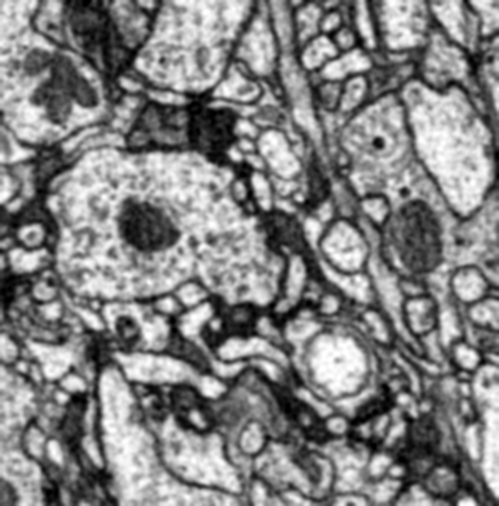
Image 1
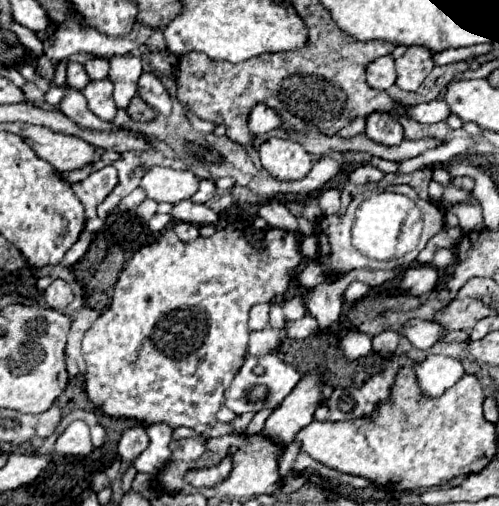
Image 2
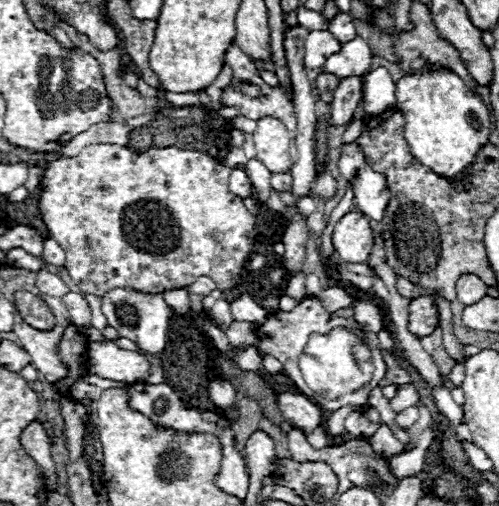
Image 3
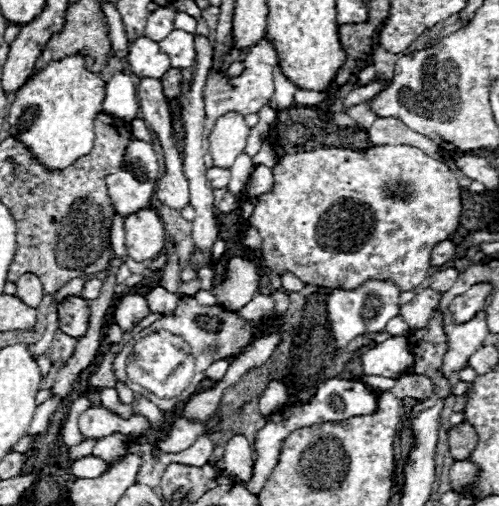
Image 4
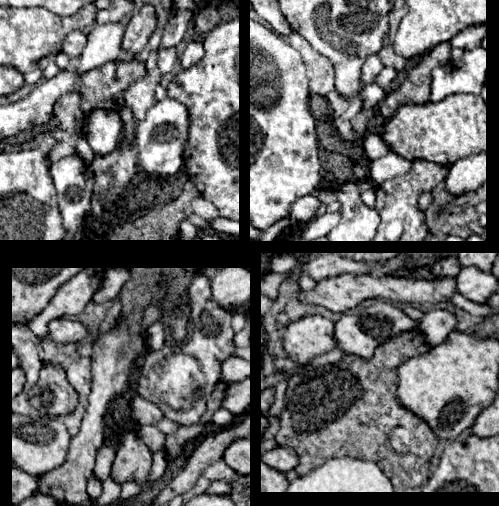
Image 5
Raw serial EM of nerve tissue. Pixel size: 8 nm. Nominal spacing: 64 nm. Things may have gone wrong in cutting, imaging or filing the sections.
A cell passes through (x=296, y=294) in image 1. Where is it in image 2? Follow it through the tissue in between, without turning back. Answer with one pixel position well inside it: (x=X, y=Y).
(x=276, y=213)

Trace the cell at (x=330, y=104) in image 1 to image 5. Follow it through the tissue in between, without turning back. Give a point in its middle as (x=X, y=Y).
(x=449, y=267)

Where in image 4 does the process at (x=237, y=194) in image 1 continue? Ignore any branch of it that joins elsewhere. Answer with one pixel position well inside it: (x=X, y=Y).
(x=261, y=179)

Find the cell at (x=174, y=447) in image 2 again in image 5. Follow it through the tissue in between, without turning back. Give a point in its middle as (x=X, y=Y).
(x=167, y=60)

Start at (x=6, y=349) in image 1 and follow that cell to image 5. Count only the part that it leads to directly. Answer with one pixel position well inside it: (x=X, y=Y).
(x=72, y=46)

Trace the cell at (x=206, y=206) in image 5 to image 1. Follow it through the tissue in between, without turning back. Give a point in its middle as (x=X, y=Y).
(x=190, y=295)

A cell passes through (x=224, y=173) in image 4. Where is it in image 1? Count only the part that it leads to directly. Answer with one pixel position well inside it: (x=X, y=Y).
(x=285, y=188)

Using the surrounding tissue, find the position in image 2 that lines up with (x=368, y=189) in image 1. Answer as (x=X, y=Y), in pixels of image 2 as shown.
(x=246, y=118)

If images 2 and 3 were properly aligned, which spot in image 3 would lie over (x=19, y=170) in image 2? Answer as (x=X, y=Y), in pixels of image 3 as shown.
(x=218, y=10)

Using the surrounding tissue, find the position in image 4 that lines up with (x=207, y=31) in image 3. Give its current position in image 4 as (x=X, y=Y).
(x=291, y=31)

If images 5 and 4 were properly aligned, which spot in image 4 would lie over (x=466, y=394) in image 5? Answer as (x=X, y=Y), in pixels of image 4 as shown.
(x=45, y=95)

